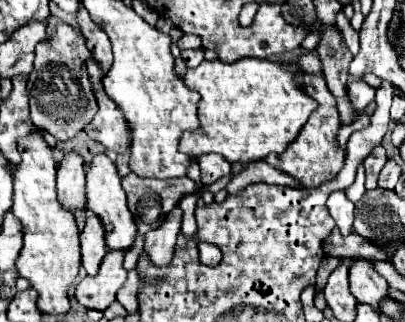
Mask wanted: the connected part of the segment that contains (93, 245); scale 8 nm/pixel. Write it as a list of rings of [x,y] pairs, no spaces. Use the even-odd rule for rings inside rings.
[[[94,214],[86,216],[86,226],[80,232],[80,244],[82,244],[80,252],[82,252],[82,266],[90,276],[98,272],[100,262],[110,252],[104,240],[106,240],[106,234],[102,230],[102,220],[98,220],[98,216]]]

